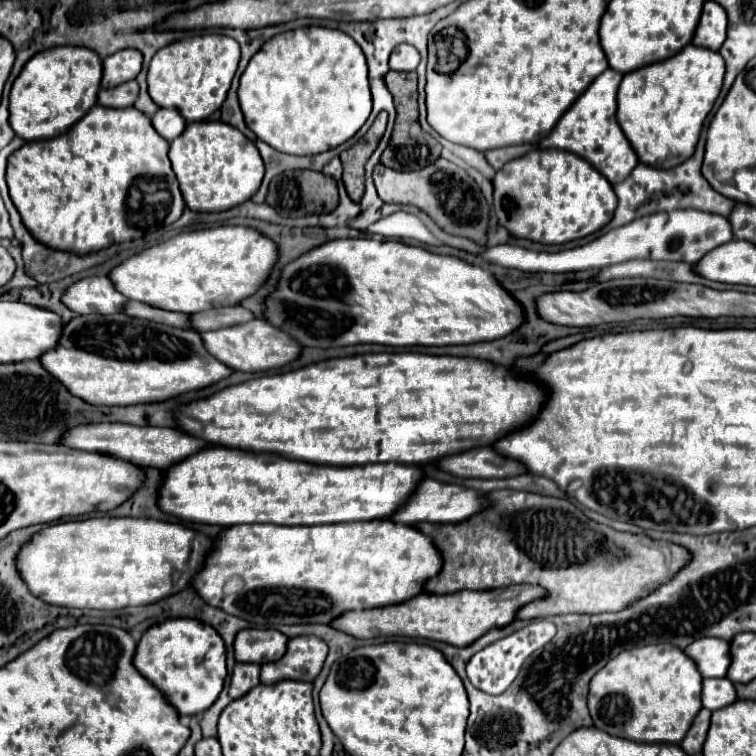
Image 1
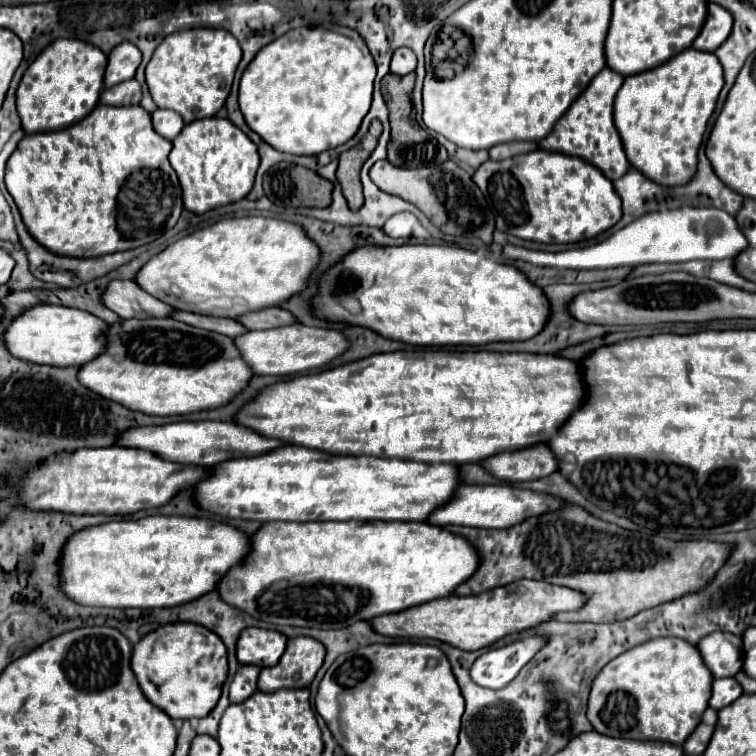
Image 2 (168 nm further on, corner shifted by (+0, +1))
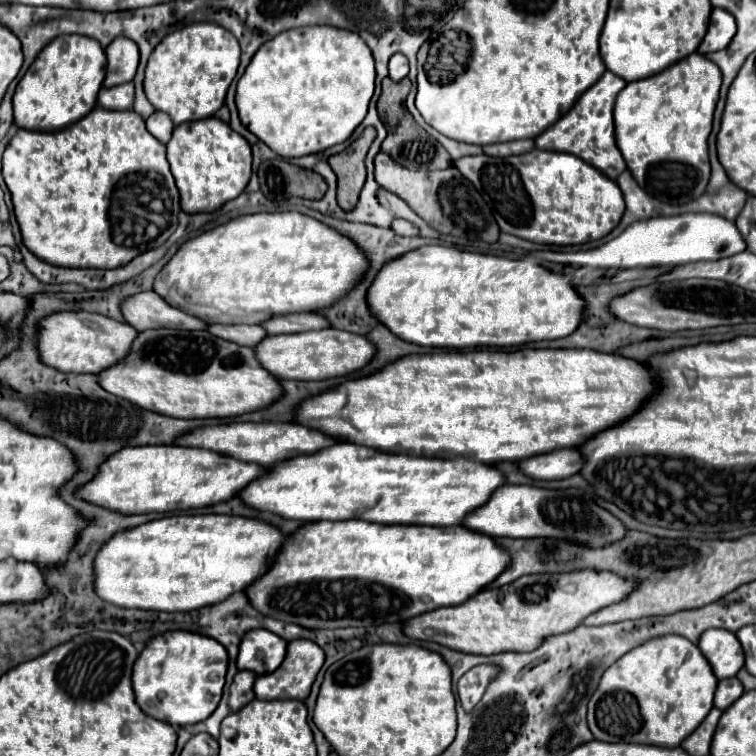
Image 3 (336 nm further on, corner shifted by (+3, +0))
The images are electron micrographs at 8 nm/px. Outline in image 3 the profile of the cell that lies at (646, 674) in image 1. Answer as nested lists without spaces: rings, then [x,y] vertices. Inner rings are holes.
[[[675,634],[653,638],[627,652],[605,670],[595,694],[589,700],[589,730],[593,732],[595,740],[601,742],[633,742],[665,748],[679,746],[713,708],[713,694],[717,682],[719,680],[715,678],[711,664],[693,642]]]

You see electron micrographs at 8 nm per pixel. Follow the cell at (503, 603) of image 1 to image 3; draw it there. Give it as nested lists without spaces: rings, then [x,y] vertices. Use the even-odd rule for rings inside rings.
[[[575,570],[569,574],[529,574],[521,576],[513,584],[501,586],[501,588],[487,588],[467,602],[459,606],[449,608],[437,608],[427,614],[415,616],[413,620],[405,622],[403,632],[409,638],[415,640],[433,640],[437,644],[443,644],[447,648],[459,650],[459,652],[471,652],[471,654],[497,654],[497,652],[529,652],[541,646],[541,642],[553,634],[571,632],[577,626],[583,624],[587,616],[593,612],[617,604],[625,600],[633,590],[637,590],[639,582],[635,578],[621,578],[617,574],[611,574],[609,570]]]

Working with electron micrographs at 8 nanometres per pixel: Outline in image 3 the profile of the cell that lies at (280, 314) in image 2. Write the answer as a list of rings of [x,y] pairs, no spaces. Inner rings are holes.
[[[301,312],[301,314],[287,314],[287,316],[275,316],[263,324],[263,328],[269,334],[297,334],[307,330],[321,330],[331,328],[331,322],[327,316],[319,312]]]

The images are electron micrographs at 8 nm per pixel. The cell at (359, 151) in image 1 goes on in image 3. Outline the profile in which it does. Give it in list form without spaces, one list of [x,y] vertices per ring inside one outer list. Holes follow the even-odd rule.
[[[353,142],[353,146],[349,146],[347,150],[329,158],[329,166],[337,174],[337,182],[339,182],[337,202],[343,210],[353,210],[359,200],[359,192],[367,176],[365,154],[367,154],[367,146],[363,146],[361,142]]]

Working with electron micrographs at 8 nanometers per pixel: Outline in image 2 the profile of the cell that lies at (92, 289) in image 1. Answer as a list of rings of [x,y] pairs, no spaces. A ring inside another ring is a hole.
[[[110,281],[100,295],[104,307],[122,319],[132,317],[168,317],[174,309],[142,291],[134,281]]]

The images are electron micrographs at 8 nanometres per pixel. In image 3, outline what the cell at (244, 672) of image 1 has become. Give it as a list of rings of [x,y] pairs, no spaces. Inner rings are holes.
[[[237,672],[231,682],[231,694],[229,694],[229,708],[231,712],[237,712],[241,706],[249,704],[255,698],[253,692],[255,674],[253,672]]]

